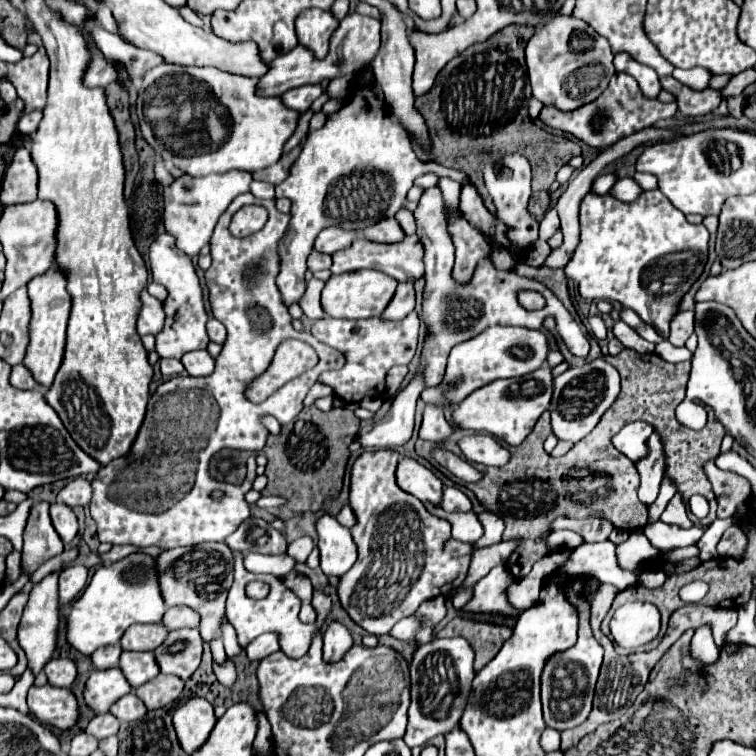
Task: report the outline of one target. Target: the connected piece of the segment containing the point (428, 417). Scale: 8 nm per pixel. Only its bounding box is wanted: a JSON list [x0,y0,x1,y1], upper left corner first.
[419,404,455,442]

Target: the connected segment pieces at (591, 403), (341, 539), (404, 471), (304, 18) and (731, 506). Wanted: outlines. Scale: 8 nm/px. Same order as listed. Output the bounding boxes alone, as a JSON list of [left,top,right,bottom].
[[549,360,619,442],[315,512,357,576],[397,458,443,504],[295,10,339,58],[703,460,751,518]]

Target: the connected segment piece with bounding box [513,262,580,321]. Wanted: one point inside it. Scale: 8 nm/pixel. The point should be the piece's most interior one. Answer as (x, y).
(555, 280)

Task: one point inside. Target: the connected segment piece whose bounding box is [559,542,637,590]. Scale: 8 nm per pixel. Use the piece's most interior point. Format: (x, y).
(598, 558)

